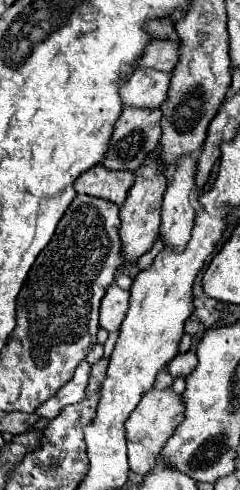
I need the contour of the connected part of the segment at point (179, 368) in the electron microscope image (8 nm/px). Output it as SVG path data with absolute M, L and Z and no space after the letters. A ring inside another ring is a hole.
M187 351L187 353L181 353L177 355L169 365L167 365L167 371L173 375L173 377L187 377L197 365L197 357L195 353Z

